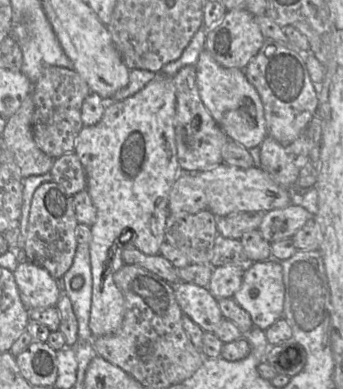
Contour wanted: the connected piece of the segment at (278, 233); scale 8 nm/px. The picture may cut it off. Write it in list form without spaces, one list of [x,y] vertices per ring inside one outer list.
[[[290,204],[265,212],[258,230],[269,243],[290,239],[312,216],[301,205]]]

